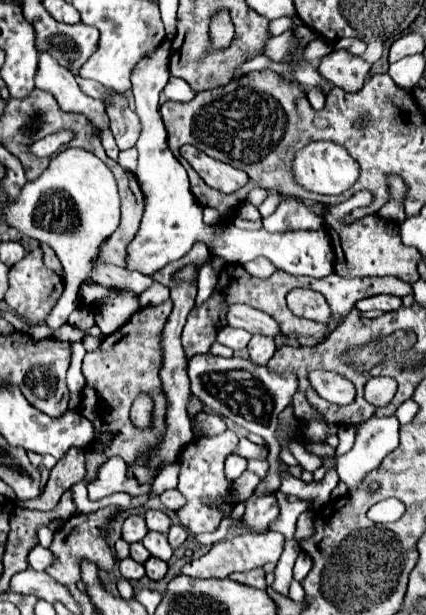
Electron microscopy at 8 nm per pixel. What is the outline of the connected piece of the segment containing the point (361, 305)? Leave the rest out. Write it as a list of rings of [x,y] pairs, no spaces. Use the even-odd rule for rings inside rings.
[[[378,294],[378,296],[370,296],[370,298],[364,298],[364,300],[358,300],[356,302],[356,308],[360,312],[366,312],[366,310],[384,310],[384,312],[392,312],[392,310],[398,310],[402,306],[402,300],[398,296],[386,296],[386,294]]]

